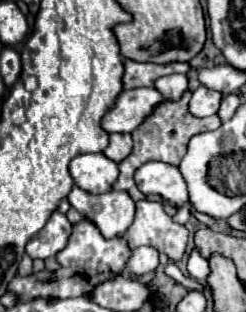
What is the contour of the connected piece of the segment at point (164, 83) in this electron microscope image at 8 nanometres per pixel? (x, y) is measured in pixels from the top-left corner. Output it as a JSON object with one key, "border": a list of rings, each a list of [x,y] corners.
{"border":[[[171,74],[161,76],[155,82],[155,88],[163,94],[165,100],[179,100],[187,90],[187,76],[185,74]]]}

